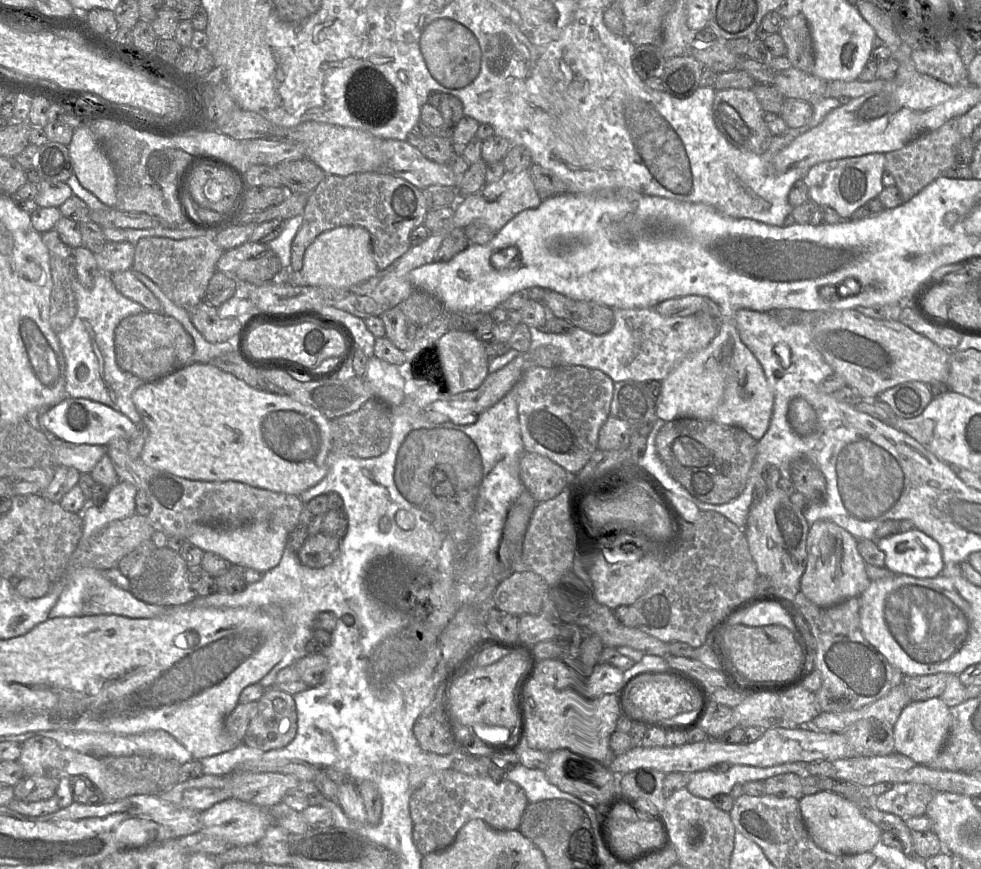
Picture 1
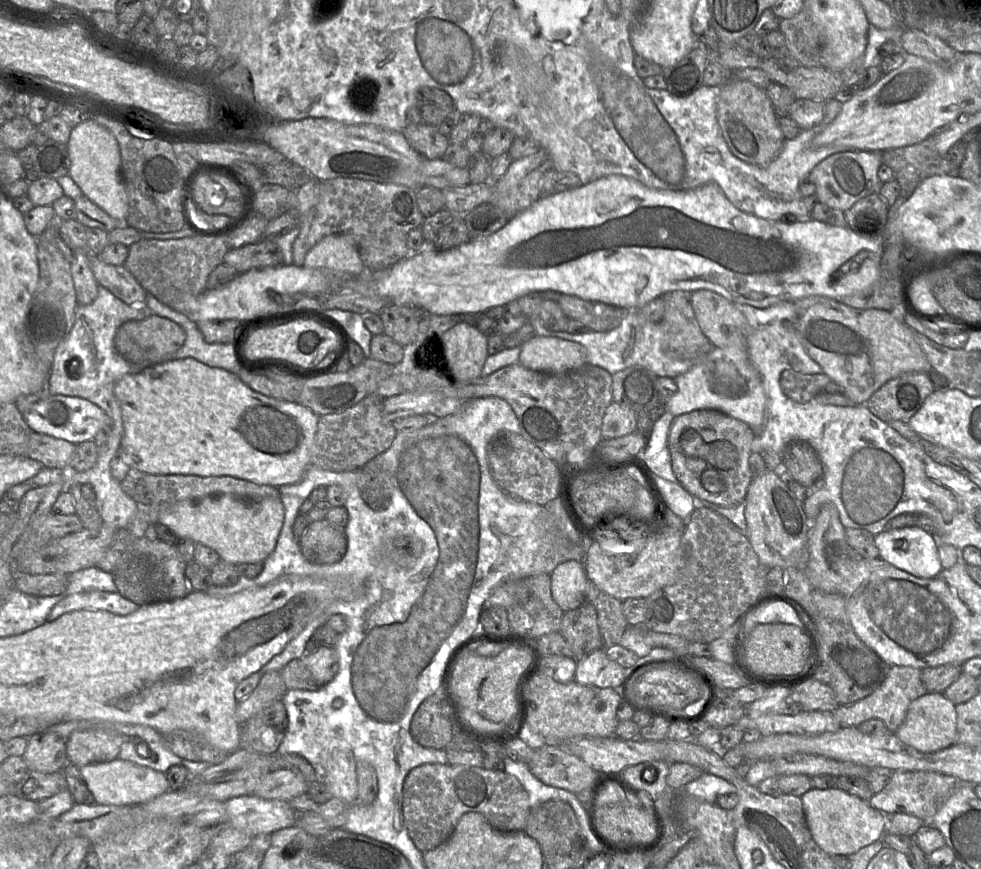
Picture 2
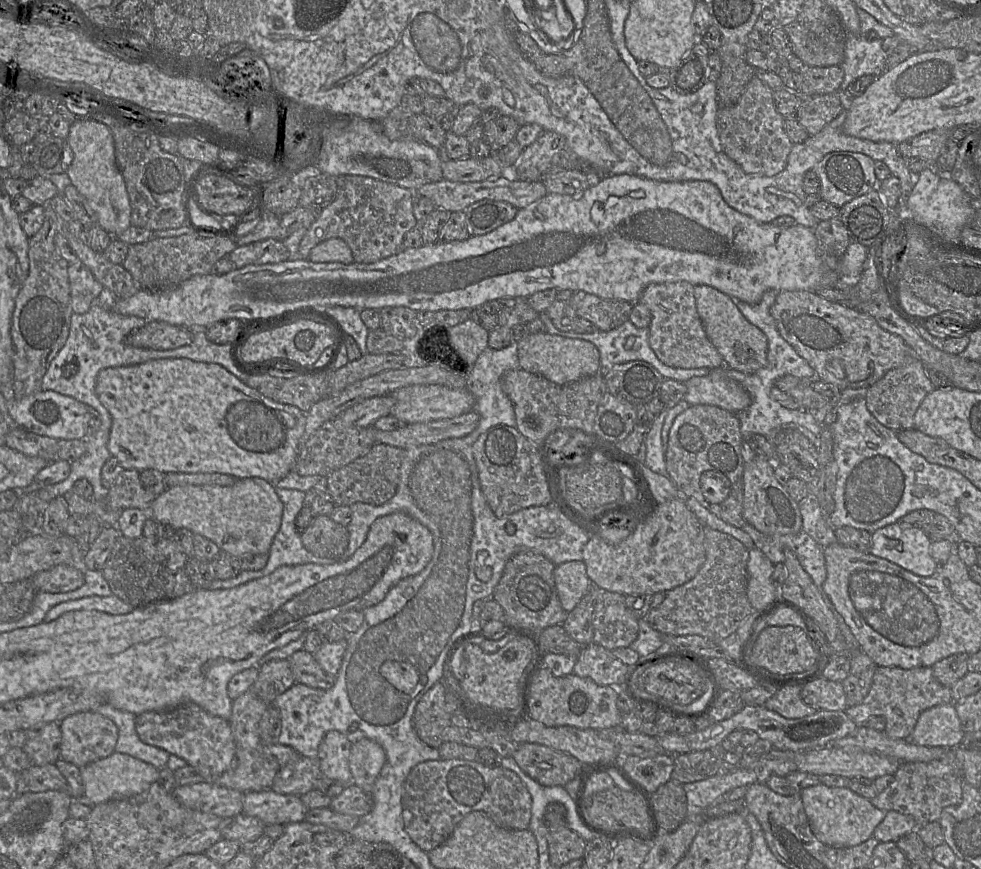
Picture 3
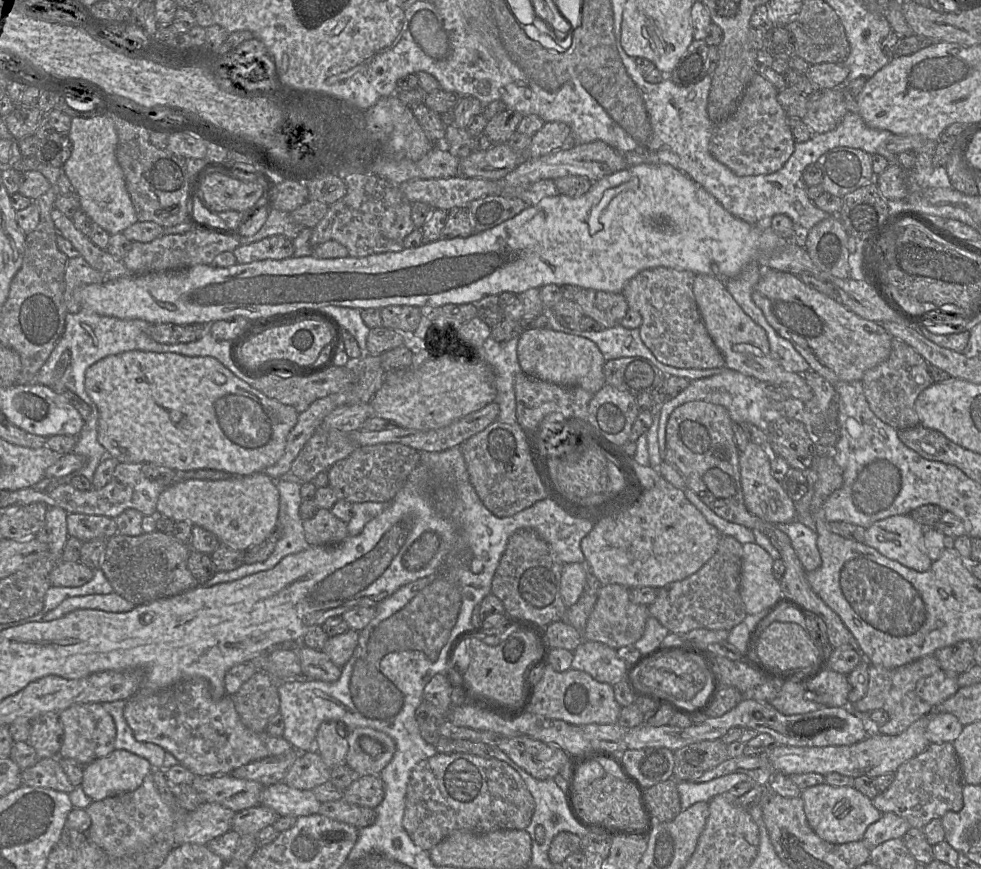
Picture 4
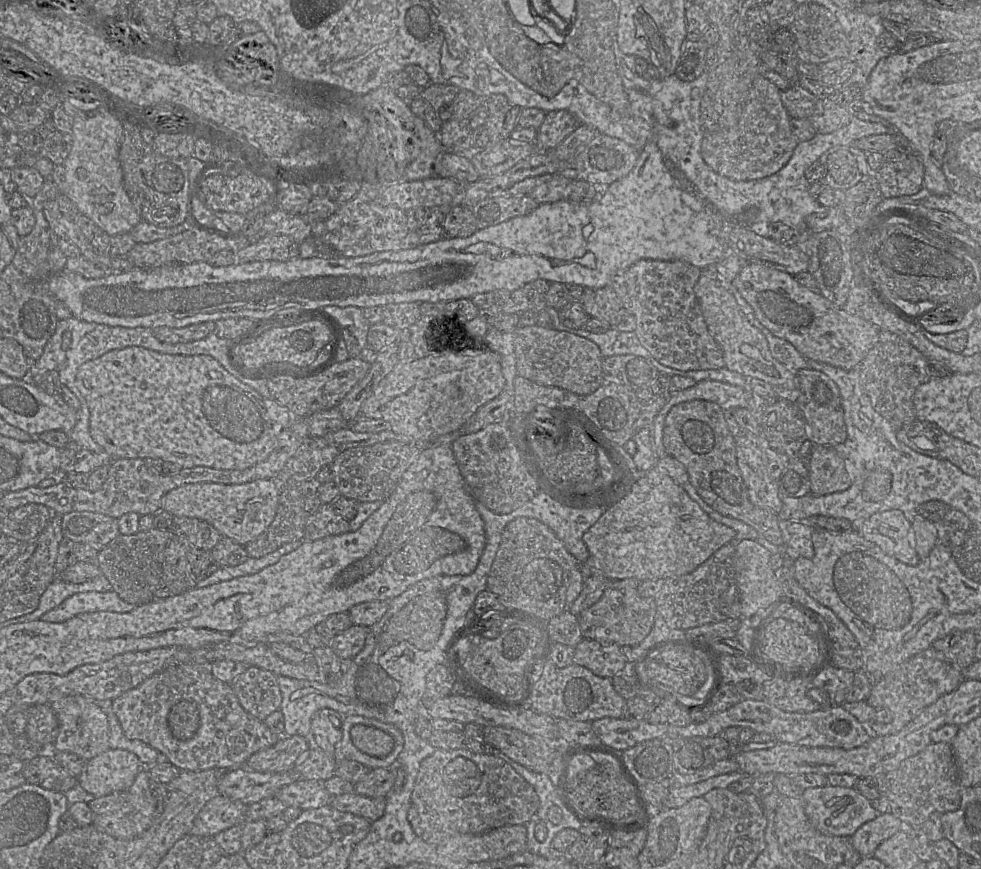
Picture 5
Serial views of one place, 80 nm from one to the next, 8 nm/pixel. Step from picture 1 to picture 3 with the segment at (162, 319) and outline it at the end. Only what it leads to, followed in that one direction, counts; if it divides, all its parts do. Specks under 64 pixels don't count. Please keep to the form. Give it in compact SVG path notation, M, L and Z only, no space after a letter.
M147 321L146 325L133 330L126 343L137 348L171 350L189 345L194 331L185 326L175 326L164 321Z

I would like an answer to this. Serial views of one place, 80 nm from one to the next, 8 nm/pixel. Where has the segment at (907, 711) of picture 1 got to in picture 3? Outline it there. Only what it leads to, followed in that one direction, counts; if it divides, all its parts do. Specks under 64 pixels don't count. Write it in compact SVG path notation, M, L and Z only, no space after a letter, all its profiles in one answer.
M954 702L934 706L923 711L906 739L926 747L956 748L964 741L964 728Z

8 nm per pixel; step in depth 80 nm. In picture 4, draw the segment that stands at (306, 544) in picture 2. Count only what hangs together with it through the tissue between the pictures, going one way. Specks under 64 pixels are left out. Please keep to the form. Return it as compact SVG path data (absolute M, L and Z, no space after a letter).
M320 509L309 519L303 521L303 529L306 541L311 546L333 545L348 537L347 523L332 514L329 509Z

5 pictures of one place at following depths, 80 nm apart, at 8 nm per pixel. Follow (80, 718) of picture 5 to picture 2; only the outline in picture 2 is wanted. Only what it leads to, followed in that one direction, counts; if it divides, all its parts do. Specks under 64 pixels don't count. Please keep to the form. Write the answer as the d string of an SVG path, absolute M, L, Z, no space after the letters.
M101 728L85 729L74 731L65 745L68 763L82 767L116 759L121 738Z

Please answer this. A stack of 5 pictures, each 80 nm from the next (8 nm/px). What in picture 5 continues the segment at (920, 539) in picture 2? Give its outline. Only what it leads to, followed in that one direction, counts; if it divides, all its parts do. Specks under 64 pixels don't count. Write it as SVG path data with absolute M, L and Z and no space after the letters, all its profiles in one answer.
M901 510L876 512L856 530L886 554L907 565L916 566L921 560L914 548L911 517Z

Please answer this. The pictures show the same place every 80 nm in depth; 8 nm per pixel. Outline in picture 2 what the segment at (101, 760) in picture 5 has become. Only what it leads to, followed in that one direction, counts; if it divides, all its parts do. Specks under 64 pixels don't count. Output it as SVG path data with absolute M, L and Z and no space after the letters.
M116 758L78 767L92 795L93 802L101 805L129 806L147 802L172 790L165 773L130 761Z

